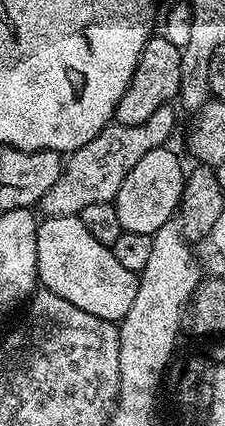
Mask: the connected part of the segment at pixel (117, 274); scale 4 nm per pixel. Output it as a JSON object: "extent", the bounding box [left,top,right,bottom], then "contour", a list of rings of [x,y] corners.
{"extent":[37,215,139,321],"contour":[[[49,215],[38,220],[37,273],[38,282],[57,297],[65,297],[69,305],[112,321],[121,321],[129,313],[139,288],[138,274],[119,264],[111,248],[96,241],[77,215]]]}

